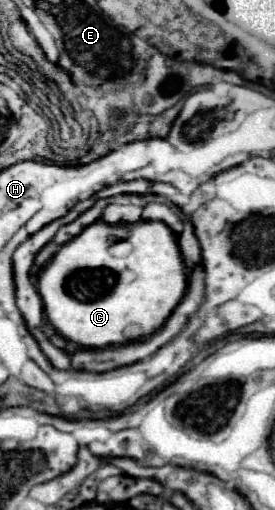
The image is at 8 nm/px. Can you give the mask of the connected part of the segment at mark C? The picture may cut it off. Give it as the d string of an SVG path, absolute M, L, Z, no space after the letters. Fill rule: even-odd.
M95 221L91 227L85 227L71 243L59 247L49 265L45 265L37 279L37 291L43 299L43 307L49 323L55 331L67 341L77 343L79 347L105 347L105 345L123 345L127 341L137 341L155 333L175 309L175 303L183 297L187 289L185 265L175 241L175 233L165 223L133 223L127 231L131 233L131 251L125 257L115 257L111 253L109 237L117 231L115 225L105 221Z

